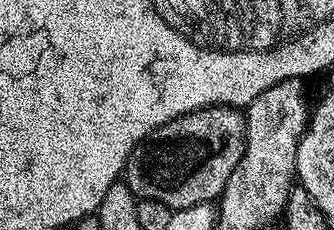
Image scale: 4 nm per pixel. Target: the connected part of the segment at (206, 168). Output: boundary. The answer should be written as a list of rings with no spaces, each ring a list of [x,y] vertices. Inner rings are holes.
[[[204,107],[183,117],[175,117],[152,131],[131,153],[123,172],[123,181],[138,200],[162,202],[172,212],[191,209],[191,205],[213,203],[220,196],[227,185],[227,177],[231,177],[235,165],[239,165],[244,148],[244,114],[236,107]]]

